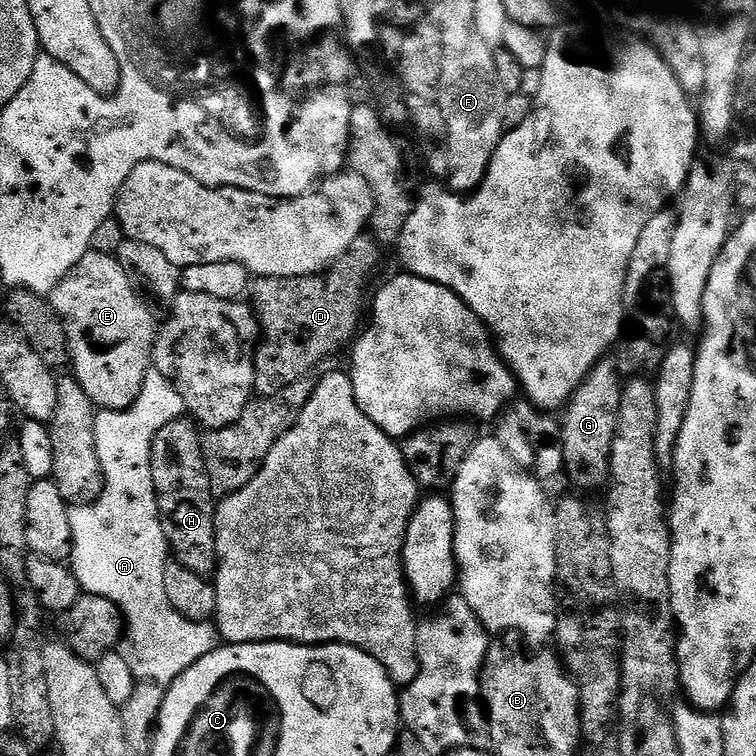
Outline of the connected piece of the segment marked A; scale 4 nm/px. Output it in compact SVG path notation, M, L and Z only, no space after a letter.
M150 370L144 379L138 398L124 412L97 411L94 422L94 438L98 446L98 458L104 471L104 489L92 504L69 507L72 531L72 559L70 567L78 578L81 589L90 596L105 596L119 606L124 616L122 651L137 681L161 686L173 684L194 662L218 647L218 633L211 623L187 620L170 606L164 585L164 566L170 549L160 521L160 511L152 477L152 439L166 422L174 422L185 415L182 394L161 374Z

